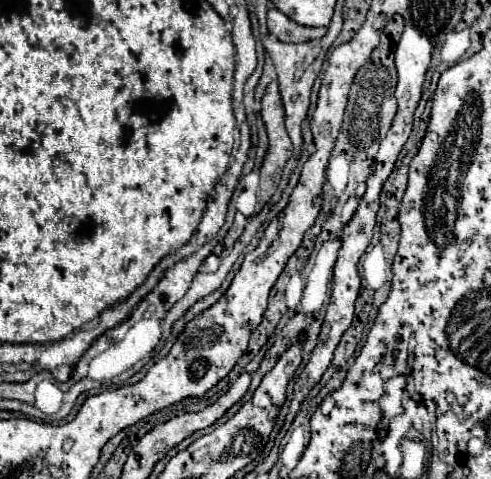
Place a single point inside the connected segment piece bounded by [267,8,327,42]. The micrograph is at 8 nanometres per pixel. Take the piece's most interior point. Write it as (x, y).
(286, 30)

